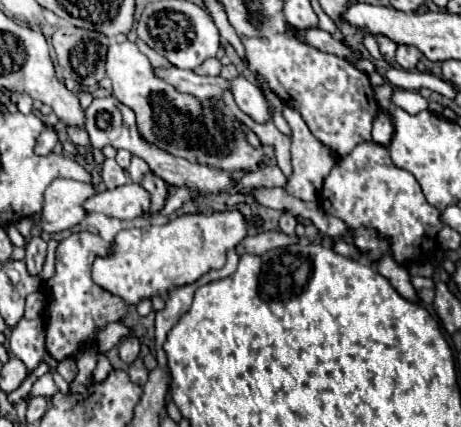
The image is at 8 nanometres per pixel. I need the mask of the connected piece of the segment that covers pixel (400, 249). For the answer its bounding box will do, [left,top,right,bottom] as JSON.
[319,141,443,263]

